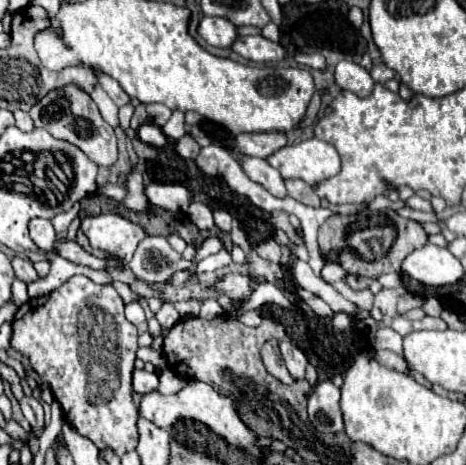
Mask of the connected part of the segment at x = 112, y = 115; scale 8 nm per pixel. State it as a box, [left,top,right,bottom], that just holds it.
[90,85,120,127]

